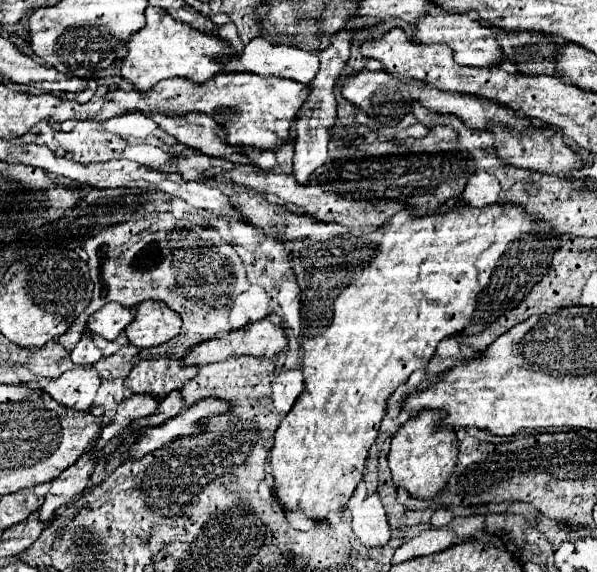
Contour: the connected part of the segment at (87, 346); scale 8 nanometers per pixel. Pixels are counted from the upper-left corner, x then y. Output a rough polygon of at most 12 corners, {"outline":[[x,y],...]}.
{"outline":[[83,338],[71,352],[73,364],[91,366],[101,350]]}

